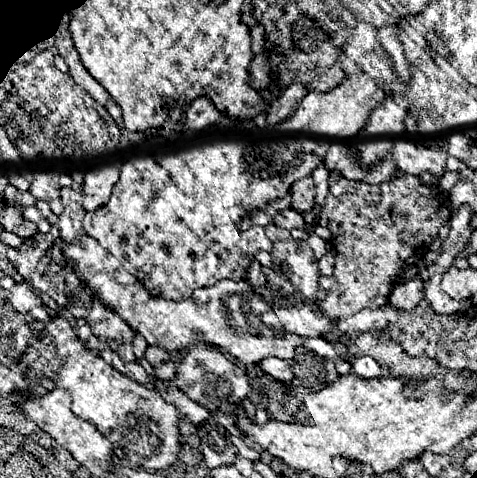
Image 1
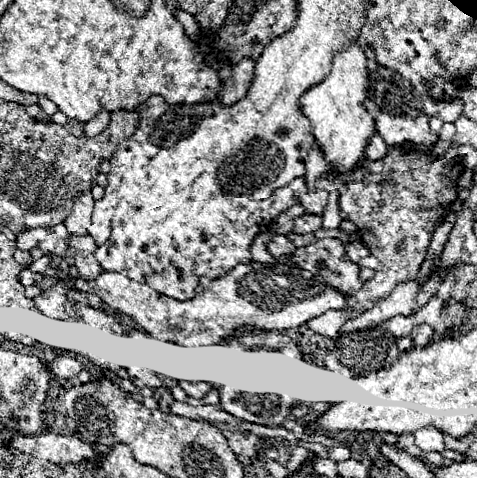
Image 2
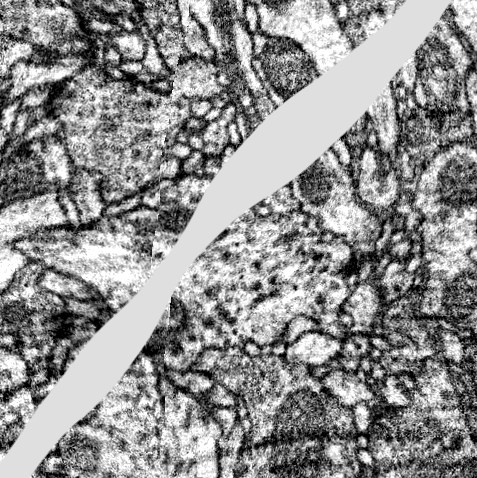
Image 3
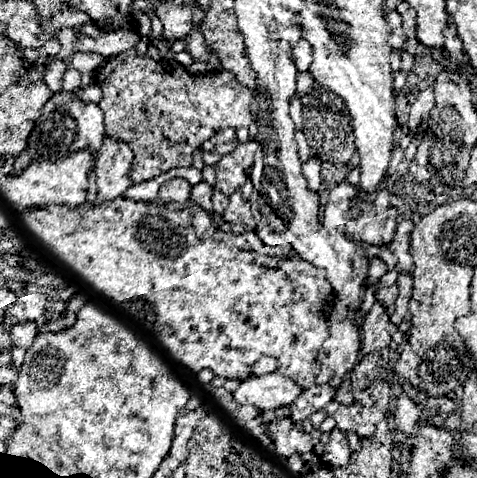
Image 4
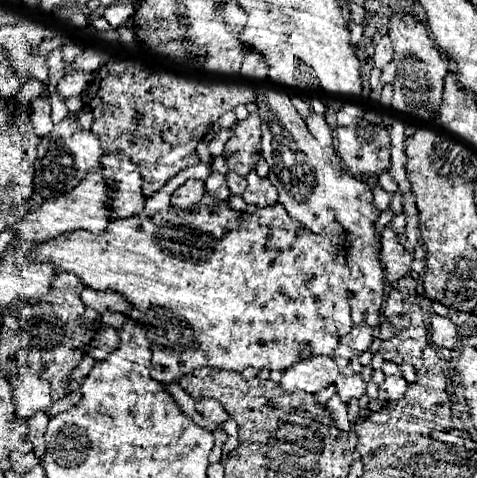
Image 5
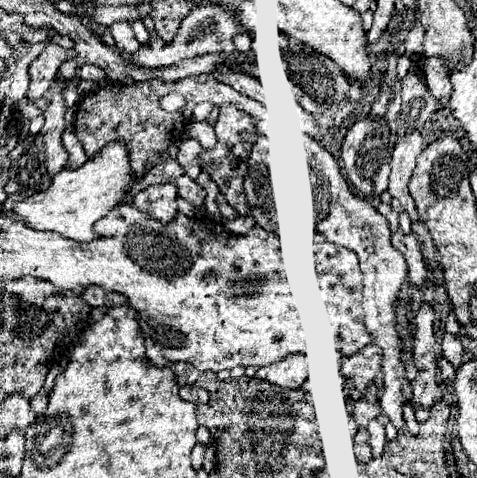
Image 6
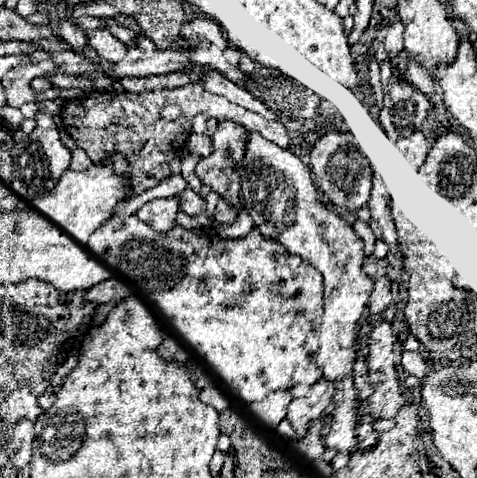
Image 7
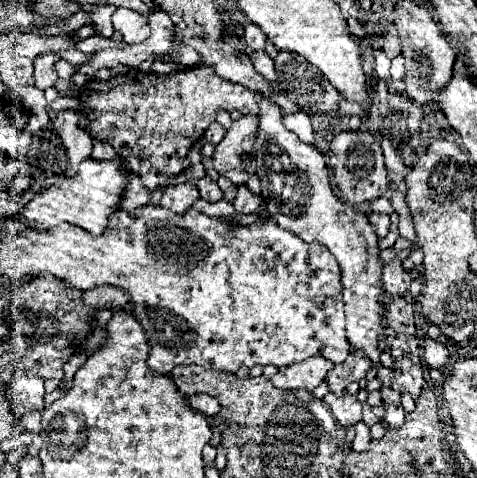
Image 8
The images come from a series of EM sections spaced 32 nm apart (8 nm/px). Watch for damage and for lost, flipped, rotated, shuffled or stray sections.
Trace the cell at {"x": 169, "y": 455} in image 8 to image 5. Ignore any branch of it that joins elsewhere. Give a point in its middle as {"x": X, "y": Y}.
{"x": 124, "y": 464}

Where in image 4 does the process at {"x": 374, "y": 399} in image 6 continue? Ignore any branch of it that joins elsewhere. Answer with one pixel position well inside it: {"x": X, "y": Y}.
{"x": 291, "y": 438}

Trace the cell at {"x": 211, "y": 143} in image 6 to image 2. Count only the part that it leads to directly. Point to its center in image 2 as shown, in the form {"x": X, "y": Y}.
{"x": 355, "y": 251}

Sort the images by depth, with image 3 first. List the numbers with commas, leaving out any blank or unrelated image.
3, 4, 5, 1, 8, 2, 7, 6

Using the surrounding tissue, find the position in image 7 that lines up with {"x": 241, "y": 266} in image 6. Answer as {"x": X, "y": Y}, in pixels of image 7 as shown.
{"x": 235, "y": 276}

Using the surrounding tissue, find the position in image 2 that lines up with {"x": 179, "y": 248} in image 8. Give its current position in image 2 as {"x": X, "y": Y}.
{"x": 245, "y": 173}

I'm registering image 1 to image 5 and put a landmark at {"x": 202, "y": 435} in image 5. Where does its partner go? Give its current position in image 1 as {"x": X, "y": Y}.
{"x": 139, "y": 122}

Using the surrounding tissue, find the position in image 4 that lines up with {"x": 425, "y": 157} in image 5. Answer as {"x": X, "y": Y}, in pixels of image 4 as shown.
{"x": 433, "y": 237}

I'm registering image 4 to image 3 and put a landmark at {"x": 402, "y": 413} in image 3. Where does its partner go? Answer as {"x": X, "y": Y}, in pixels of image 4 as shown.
{"x": 334, "y": 469}

